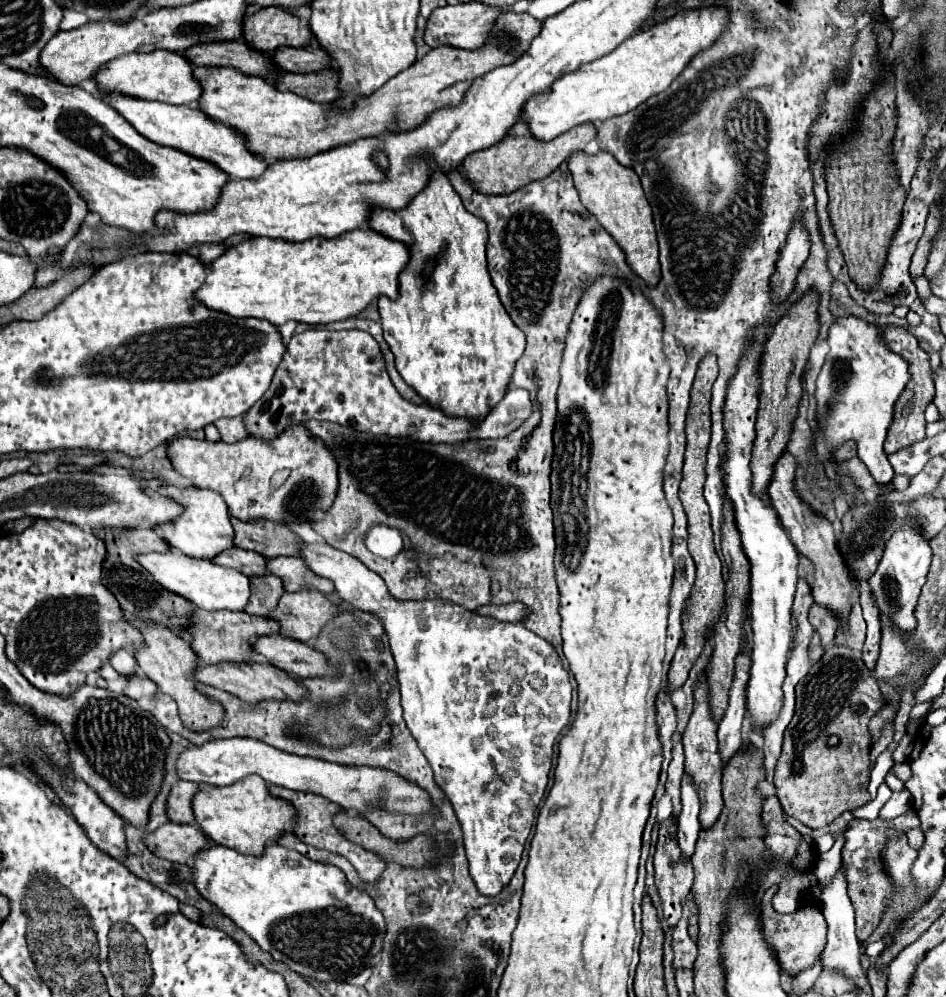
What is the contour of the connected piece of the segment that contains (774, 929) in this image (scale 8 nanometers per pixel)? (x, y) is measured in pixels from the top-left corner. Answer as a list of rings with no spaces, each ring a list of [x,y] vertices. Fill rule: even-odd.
[[[770,887],[764,891],[762,895],[762,923],[764,923],[764,933],[768,943],[772,943],[772,949],[776,951],[776,959],[780,959],[780,965],[784,967],[784,973],[788,977],[798,975],[800,971],[812,967],[818,961],[818,955],[824,949],[826,943],[826,923],[824,923],[824,915],[818,909],[818,903],[810,903],[804,901],[800,905],[798,911],[790,913],[790,915],[780,915],[774,911],[772,907],[772,895],[778,891],[778,887]]]

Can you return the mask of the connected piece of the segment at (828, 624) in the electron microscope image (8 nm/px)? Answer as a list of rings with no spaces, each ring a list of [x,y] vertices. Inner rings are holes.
[[[814,603],[810,607],[810,615],[808,617],[810,617],[810,623],[816,627],[816,631],[820,633],[824,647],[828,647],[834,641],[834,637],[836,637],[838,617],[828,607],[818,605],[818,603]]]

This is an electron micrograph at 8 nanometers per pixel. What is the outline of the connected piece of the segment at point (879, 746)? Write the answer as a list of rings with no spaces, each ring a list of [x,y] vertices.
[[[894,717],[884,725],[884,729],[882,729],[882,735],[880,735],[880,739],[876,741],[876,745],[873,746],[870,752],[870,772],[872,771],[876,757],[892,743],[892,739],[894,739]]]

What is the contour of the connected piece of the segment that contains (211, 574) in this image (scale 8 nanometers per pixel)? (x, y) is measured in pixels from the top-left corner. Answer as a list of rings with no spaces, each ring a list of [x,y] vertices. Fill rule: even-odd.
[[[180,551],[144,553],[144,555],[136,555],[136,561],[154,577],[154,581],[160,587],[188,599],[190,603],[194,603],[200,609],[206,609],[206,611],[218,611],[218,609],[244,611],[244,607],[248,603],[250,579],[246,575],[242,575],[240,571],[220,567],[208,559],[194,559],[194,557],[188,557]]]

